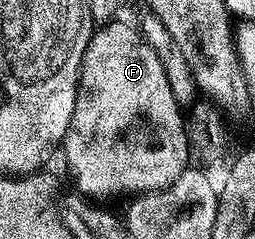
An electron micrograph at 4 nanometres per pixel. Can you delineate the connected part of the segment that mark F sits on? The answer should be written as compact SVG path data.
M115 19L93 32L80 68L72 127L64 136L62 153L68 156L68 165L76 176L75 188L85 195L94 191L127 195L153 193L174 183L190 165L190 129L185 114L184 117L180 114L181 104L174 99L174 91L170 91L166 71L139 28L122 20Z

